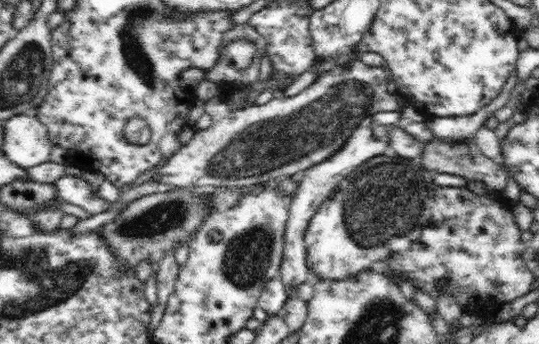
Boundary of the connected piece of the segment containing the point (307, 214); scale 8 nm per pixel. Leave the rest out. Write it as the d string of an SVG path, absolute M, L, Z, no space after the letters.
M395 109L394 111L380 111L375 112L374 115L366 115L361 117L358 121L357 127L352 131L352 135L342 143L342 147L330 155L326 161L318 163L299 173L300 185L298 185L298 191L294 193L288 219L285 223L285 234L283 243L283 256L280 268L280 278L284 284L284 289L287 297L298 296L298 287L302 283L316 283L319 280L317 275L313 274L313 271L307 266L306 261L306 246L305 235L307 227L312 219L312 215L318 212L320 205L327 201L337 189L339 182L342 181L348 174L351 174L358 165L362 165L364 161L376 157L376 155L385 155L389 153L389 145L387 142L376 140L372 135L372 125L379 127L386 125L388 131L392 131L394 128L404 128L410 121L402 118L401 109Z

